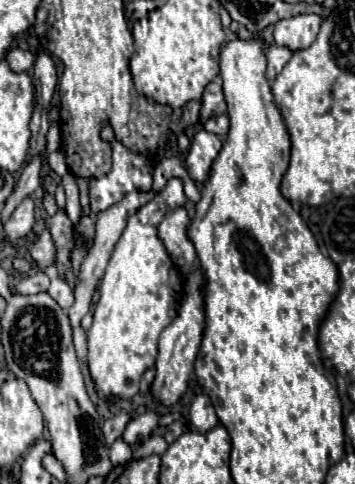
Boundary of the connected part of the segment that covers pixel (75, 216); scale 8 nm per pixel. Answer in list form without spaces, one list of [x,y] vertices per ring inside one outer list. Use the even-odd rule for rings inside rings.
[[[68,172],[68,174],[62,176],[62,184],[64,184],[64,190],[66,190],[66,212],[68,212],[70,220],[76,226],[78,220],[80,220],[80,216],[82,216],[80,200],[78,200],[78,184],[76,184],[76,178]]]

